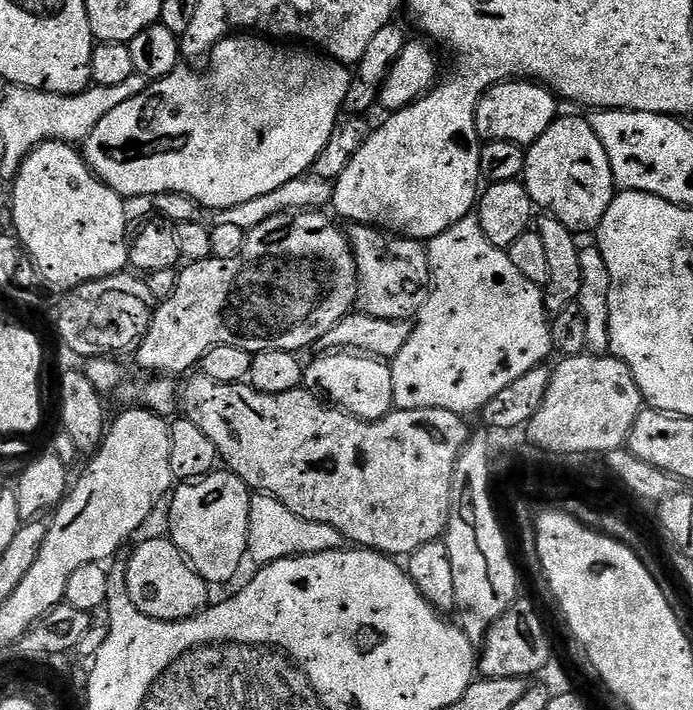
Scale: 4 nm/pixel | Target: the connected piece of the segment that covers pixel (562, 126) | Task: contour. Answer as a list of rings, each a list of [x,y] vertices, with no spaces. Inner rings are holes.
[[[561,115],[535,142],[527,145],[522,177],[533,205],[541,213],[558,218],[573,233],[595,229],[606,214],[614,195],[610,158],[590,130],[587,119]]]

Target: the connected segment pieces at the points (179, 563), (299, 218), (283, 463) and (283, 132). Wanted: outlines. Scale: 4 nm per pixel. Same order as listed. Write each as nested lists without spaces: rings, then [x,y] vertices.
[[[171,539],[144,540],[126,560],[126,586],[130,602],[143,616],[152,620],[188,620],[209,607],[210,585],[180,555]]]
[[[324,210],[274,214],[274,218],[266,218],[266,222],[247,229],[246,246],[238,258],[213,258],[181,267],[174,294],[155,305],[148,332],[138,341],[135,349],[137,362],[152,372],[148,374],[180,378],[191,373],[195,369],[192,367],[195,364],[197,367],[214,346],[238,346],[238,350],[253,354],[262,350],[300,354],[311,344],[319,345],[326,330],[333,328],[356,305],[356,259],[347,231],[339,226]]]
[[[203,374],[189,375],[184,382],[178,396],[182,412],[184,408],[183,415],[190,422],[194,422],[194,426],[198,426],[198,430],[202,430],[202,434],[206,434],[206,438],[210,438],[210,442],[214,442],[217,457],[222,461],[223,467],[238,478],[242,478],[242,482],[246,482],[253,493],[273,496],[275,500],[282,502],[282,506],[294,510],[294,514],[298,514],[298,518],[334,526],[334,530],[338,530],[344,535],[345,541],[361,548],[371,548],[374,552],[382,552],[385,556],[393,558],[407,558],[412,555],[414,550],[435,540],[440,540],[445,535],[448,527],[448,515],[452,513],[454,470],[460,453],[464,451],[464,445],[470,439],[467,424],[469,421],[465,417],[450,410],[423,408],[422,410],[393,410],[387,416],[383,416],[381,420],[360,420],[348,412],[341,412],[339,408],[321,402],[313,393],[303,387],[290,390],[286,394],[262,394],[255,392],[252,385],[247,382],[223,384],[214,382],[214,378]]]
[[[256,34],[227,36],[225,40],[220,40],[213,46],[210,59],[207,61],[208,69],[205,72],[195,72],[192,69],[195,67],[192,66],[178,67],[162,79],[151,81],[137,96],[122,102],[122,106],[110,110],[110,114],[106,114],[106,118],[102,118],[102,122],[98,122],[98,126],[94,126],[94,130],[82,142],[82,155],[85,162],[103,184],[113,188],[120,196],[155,198],[158,194],[177,192],[186,194],[204,210],[223,210],[242,206],[242,202],[262,198],[262,194],[270,194],[273,190],[278,190],[278,186],[286,186],[286,182],[300,179],[315,165],[318,154],[322,154],[322,146],[330,142],[330,134],[336,129],[342,116],[346,90],[350,90],[352,72],[336,60],[325,58],[312,50],[299,52],[296,48],[299,47],[285,46],[283,43],[273,42]]]

